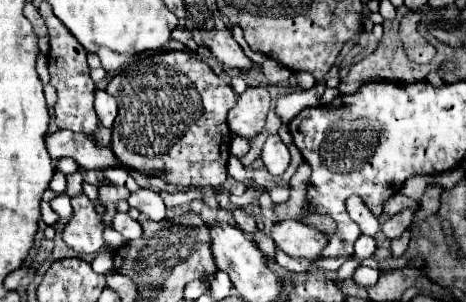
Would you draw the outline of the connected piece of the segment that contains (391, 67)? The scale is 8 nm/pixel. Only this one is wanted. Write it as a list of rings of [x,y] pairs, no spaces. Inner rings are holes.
[[[398,17],[394,21],[384,21],[382,25],[384,25],[384,37],[378,49],[350,69],[348,77],[338,87],[340,93],[344,95],[354,93],[366,77],[384,77],[396,83],[416,83],[426,79],[430,69],[426,65],[416,65],[408,61],[402,49],[398,35]]]

